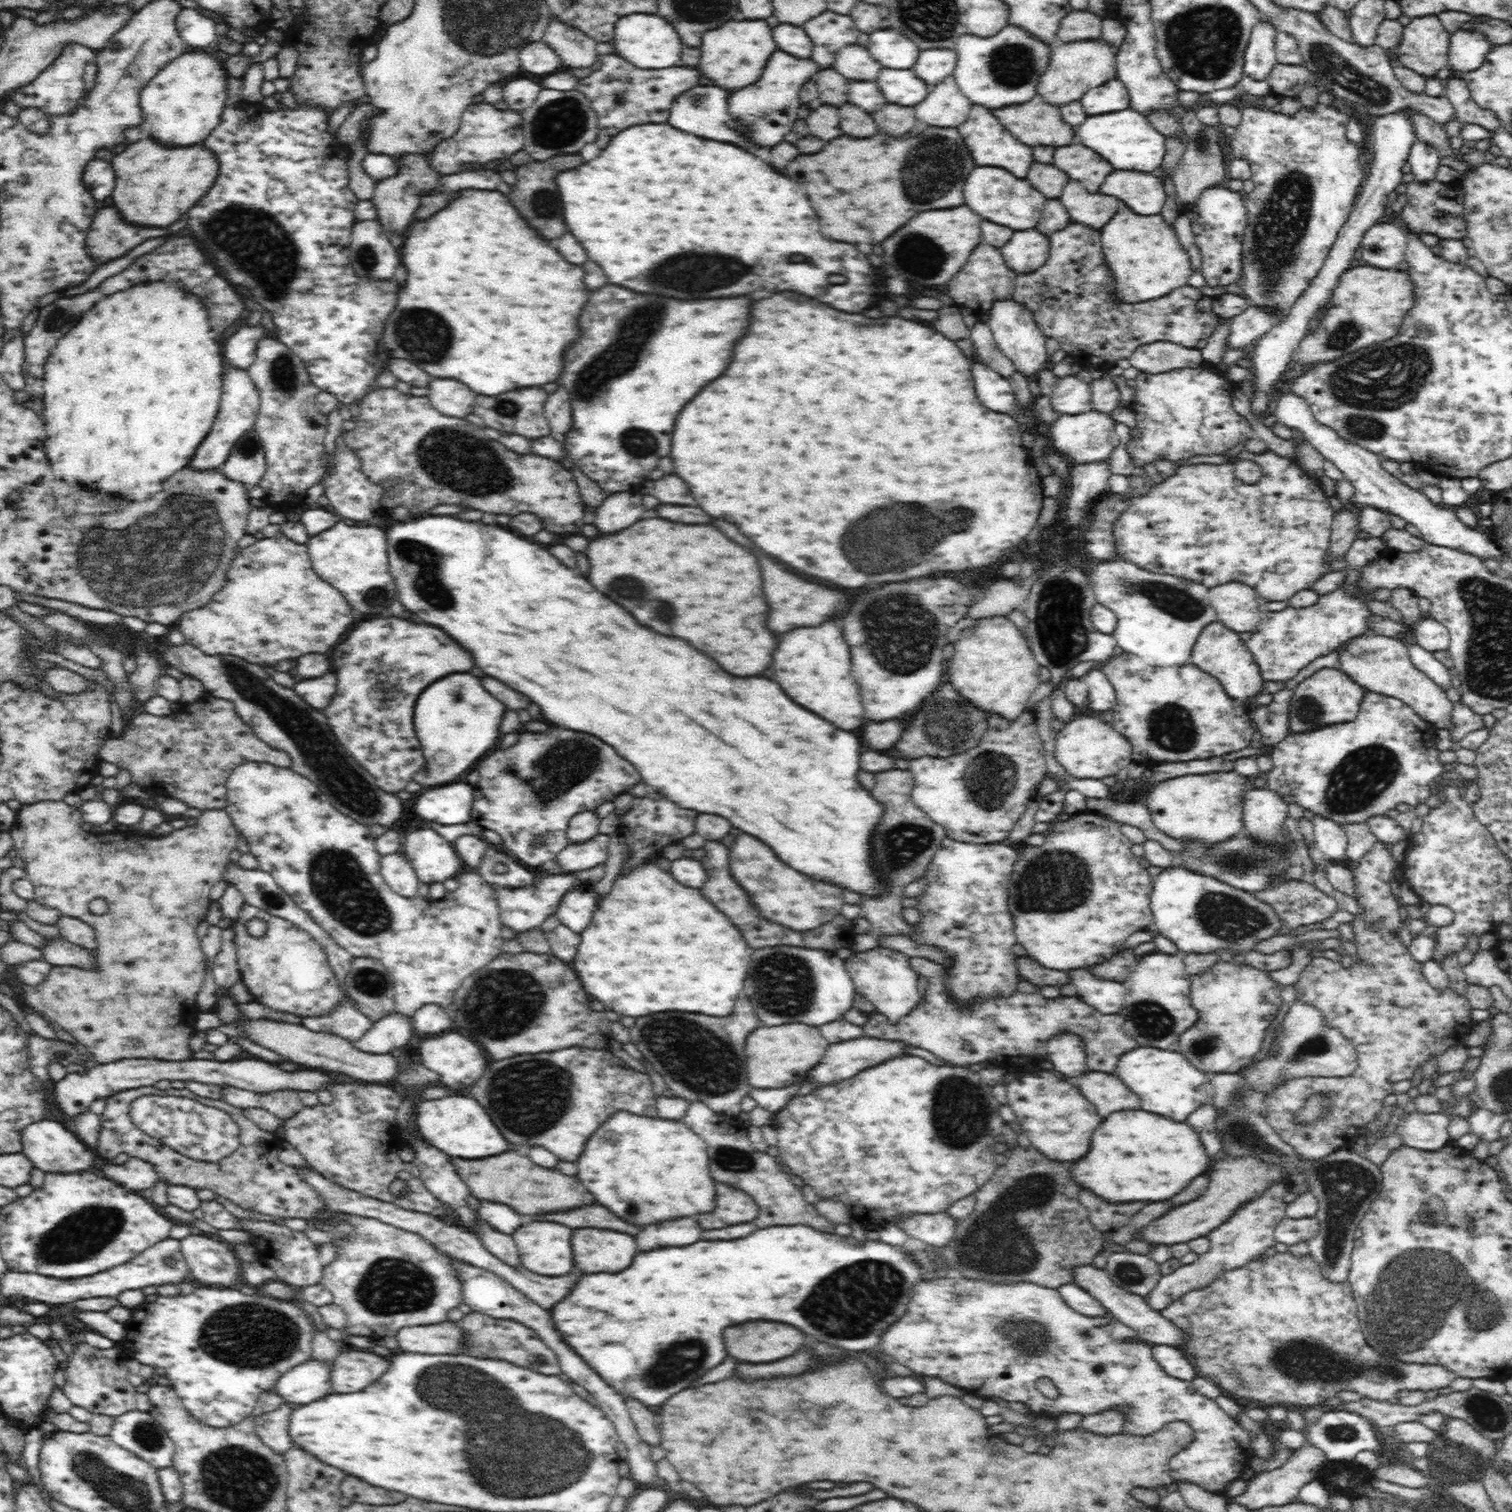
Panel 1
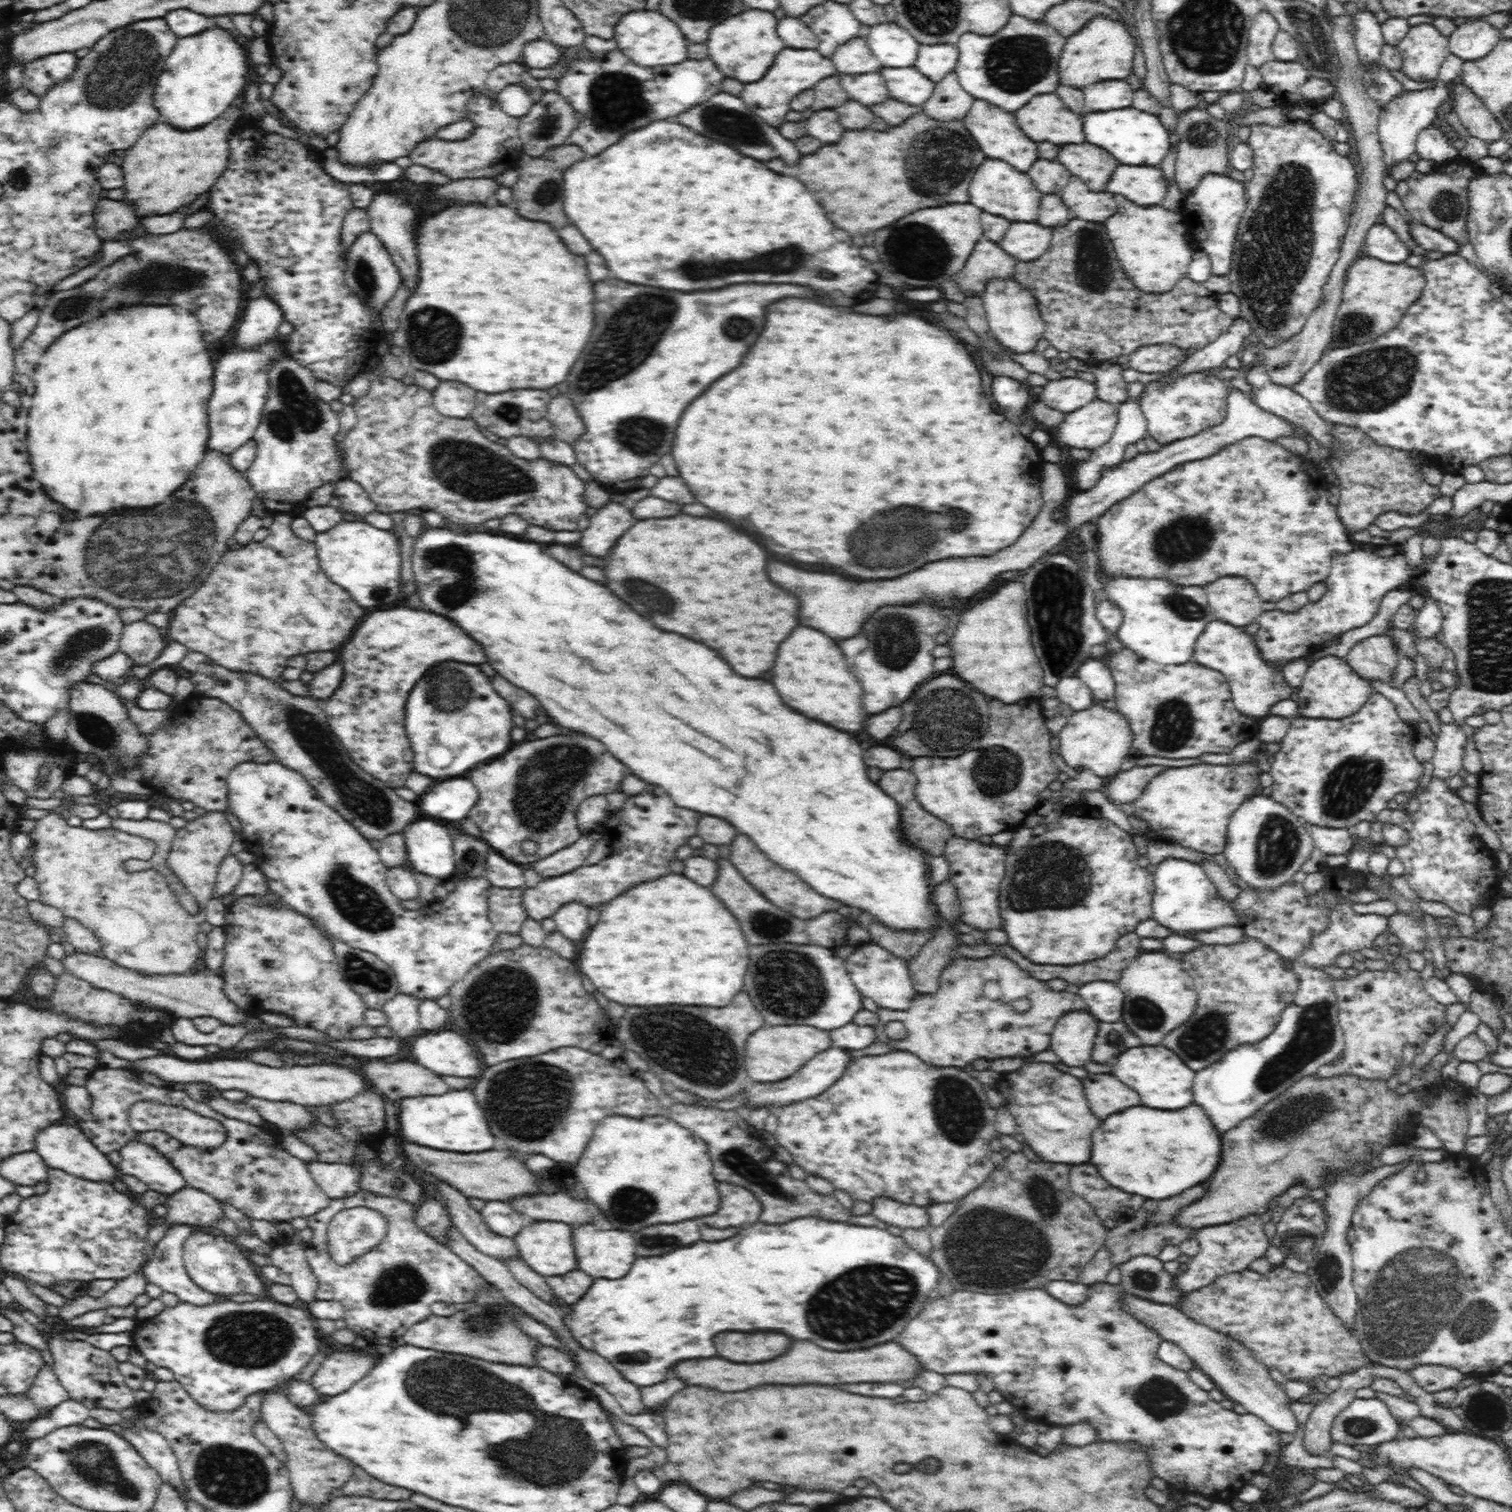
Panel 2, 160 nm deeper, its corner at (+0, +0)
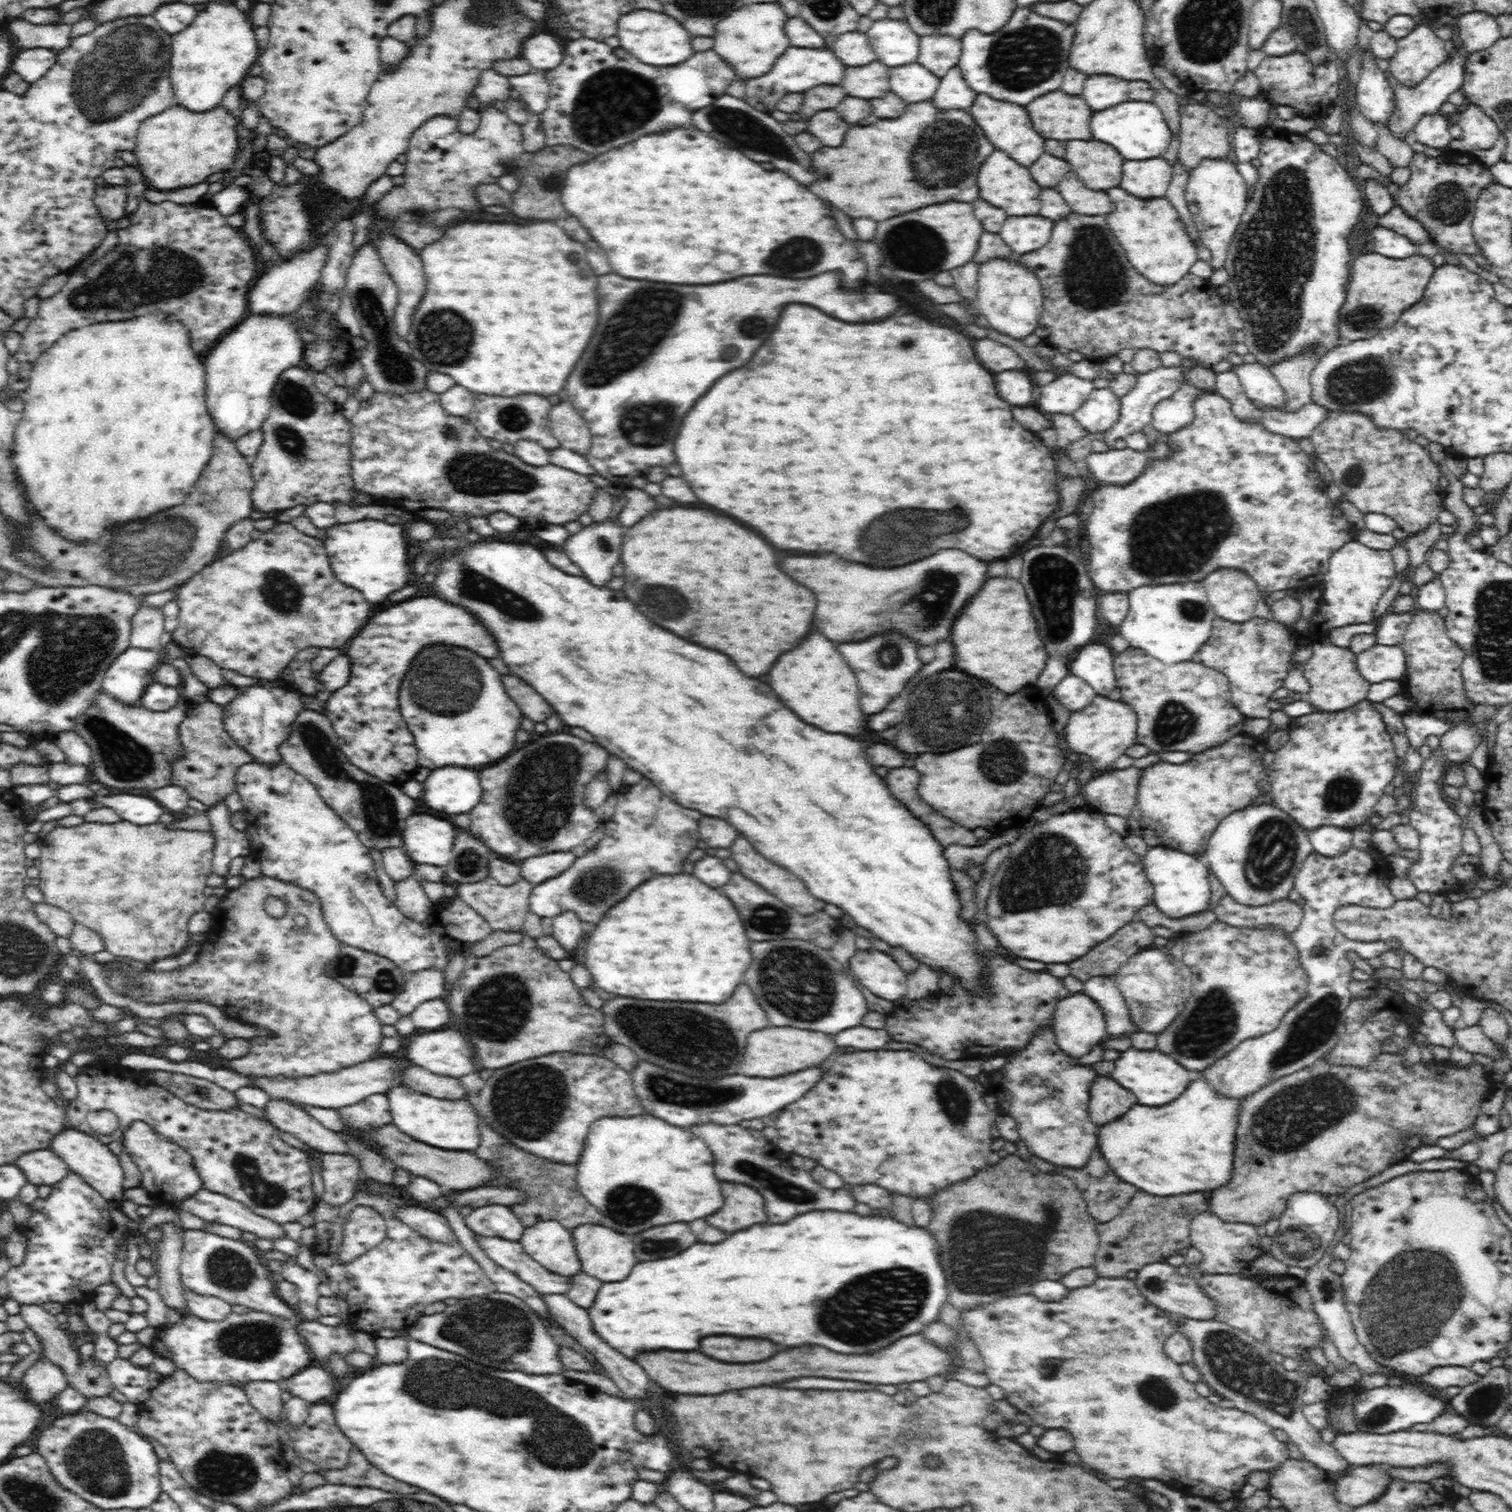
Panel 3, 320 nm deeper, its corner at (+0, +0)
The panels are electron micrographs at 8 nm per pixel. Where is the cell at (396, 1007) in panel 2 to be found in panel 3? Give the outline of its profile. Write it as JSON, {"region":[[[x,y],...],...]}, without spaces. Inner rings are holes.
{"region":[[[438,971],[417,972],[408,978],[404,990],[390,1005],[400,1013],[400,1017],[410,1015],[422,1001],[445,997],[448,989],[445,977]]]}

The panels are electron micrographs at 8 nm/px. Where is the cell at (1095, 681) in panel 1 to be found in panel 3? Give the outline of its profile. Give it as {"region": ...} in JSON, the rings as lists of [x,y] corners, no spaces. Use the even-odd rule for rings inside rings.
{"region":[[[1090,644],[1090,648],[1086,646],[1078,651],[1074,664],[1069,664],[1069,674],[1082,677],[1097,695],[1108,697],[1117,687],[1113,658],[1106,646]]]}

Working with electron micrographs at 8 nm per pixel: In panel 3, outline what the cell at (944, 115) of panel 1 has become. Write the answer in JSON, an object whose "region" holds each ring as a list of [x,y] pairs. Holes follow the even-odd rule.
{"region":[[[951,68],[948,74],[945,74],[939,82],[940,88],[936,90],[932,100],[938,108],[942,110],[954,110],[954,108],[970,108],[977,92],[972,90],[959,68]]]}

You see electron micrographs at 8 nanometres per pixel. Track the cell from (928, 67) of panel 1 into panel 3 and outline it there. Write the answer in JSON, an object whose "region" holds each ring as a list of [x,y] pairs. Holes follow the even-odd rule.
{"region":[[[921,36],[919,37],[920,62],[926,70],[942,78],[952,66],[956,66],[960,58],[960,40],[952,36]]]}

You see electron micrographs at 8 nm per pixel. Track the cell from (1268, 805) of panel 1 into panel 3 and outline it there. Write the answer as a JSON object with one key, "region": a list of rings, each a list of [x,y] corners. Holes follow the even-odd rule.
{"region":[[[1270,803],[1247,805],[1232,812],[1222,820],[1212,838],[1202,859],[1224,886],[1226,894],[1244,906],[1264,906],[1287,898],[1301,864],[1313,852],[1309,832],[1288,812]]]}

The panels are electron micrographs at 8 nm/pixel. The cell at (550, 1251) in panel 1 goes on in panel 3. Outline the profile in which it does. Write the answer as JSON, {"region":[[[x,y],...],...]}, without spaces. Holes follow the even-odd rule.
{"region":[[[538,1221],[525,1227],[520,1242],[526,1255],[530,1255],[546,1270],[570,1277],[580,1272],[580,1259],[574,1250],[570,1230],[560,1221]]]}

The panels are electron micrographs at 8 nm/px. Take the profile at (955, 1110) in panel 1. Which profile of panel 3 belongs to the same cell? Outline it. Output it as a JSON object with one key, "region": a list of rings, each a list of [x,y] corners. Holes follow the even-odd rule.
{"region":[[[910,1050],[848,1052],[834,1060],[830,1076],[822,1084],[816,1084],[796,1103],[783,1108],[774,1120],[780,1132],[780,1140],[775,1145],[784,1154],[796,1153],[816,1160],[818,1165],[834,1170],[852,1186],[876,1184],[920,1198],[948,1184],[956,1187],[989,1166],[986,1158],[992,1152],[992,1120],[994,1112],[986,1110],[976,1084],[959,1071],[934,1068]]]}

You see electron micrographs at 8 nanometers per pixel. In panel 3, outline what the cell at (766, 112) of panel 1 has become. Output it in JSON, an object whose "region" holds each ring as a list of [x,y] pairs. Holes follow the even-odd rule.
{"region":[[[788,48],[774,64],[774,68],[760,78],[745,81],[744,100],[762,112],[772,112],[776,102],[788,92],[806,92],[818,84],[840,84],[844,74],[844,64],[838,62],[836,54],[830,50],[812,50],[812,48]]]}

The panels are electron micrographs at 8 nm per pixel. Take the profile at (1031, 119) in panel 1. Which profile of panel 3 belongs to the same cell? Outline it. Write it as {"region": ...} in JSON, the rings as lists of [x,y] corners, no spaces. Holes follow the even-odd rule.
{"region":[[[1062,89],[1032,100],[1028,106],[1036,132],[1054,140],[1090,140],[1092,112],[1082,96],[1066,96]]]}

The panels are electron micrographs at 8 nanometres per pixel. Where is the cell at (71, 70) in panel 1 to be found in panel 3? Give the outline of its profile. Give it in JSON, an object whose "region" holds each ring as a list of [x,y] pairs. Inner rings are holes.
{"region":[[[49,48],[21,50],[12,59],[10,71],[19,74],[26,82],[34,83],[44,78],[56,64],[58,52]]]}

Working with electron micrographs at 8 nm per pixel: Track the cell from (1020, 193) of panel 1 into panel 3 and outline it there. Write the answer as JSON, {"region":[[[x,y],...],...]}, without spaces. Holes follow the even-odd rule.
{"region":[[[992,152],[988,160],[982,164],[978,172],[980,198],[1006,210],[1008,216],[1030,216],[1040,210],[1040,186],[1032,180],[1028,168],[1022,168],[1010,160],[1010,156],[1002,156],[1002,152]]]}

